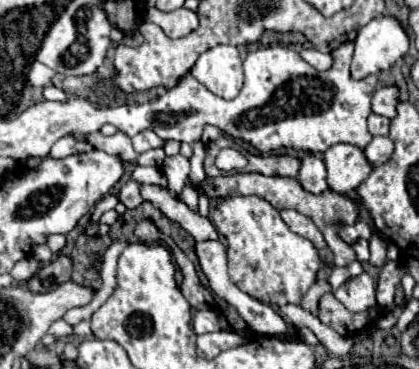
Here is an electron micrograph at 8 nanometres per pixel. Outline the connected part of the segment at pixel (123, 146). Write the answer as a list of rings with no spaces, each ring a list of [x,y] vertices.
[[[97,131],[97,133],[91,133],[91,135],[87,135],[87,137],[79,137],[79,139],[87,139],[87,141],[93,145],[93,149],[101,149],[101,151],[111,153],[111,155],[137,157],[137,153],[135,153],[135,149],[133,149],[133,145],[131,145],[131,139],[129,139],[125,133],[121,133],[121,131],[117,131],[117,133],[111,135],[111,137],[105,137],[105,135],[101,135],[101,133]]]

